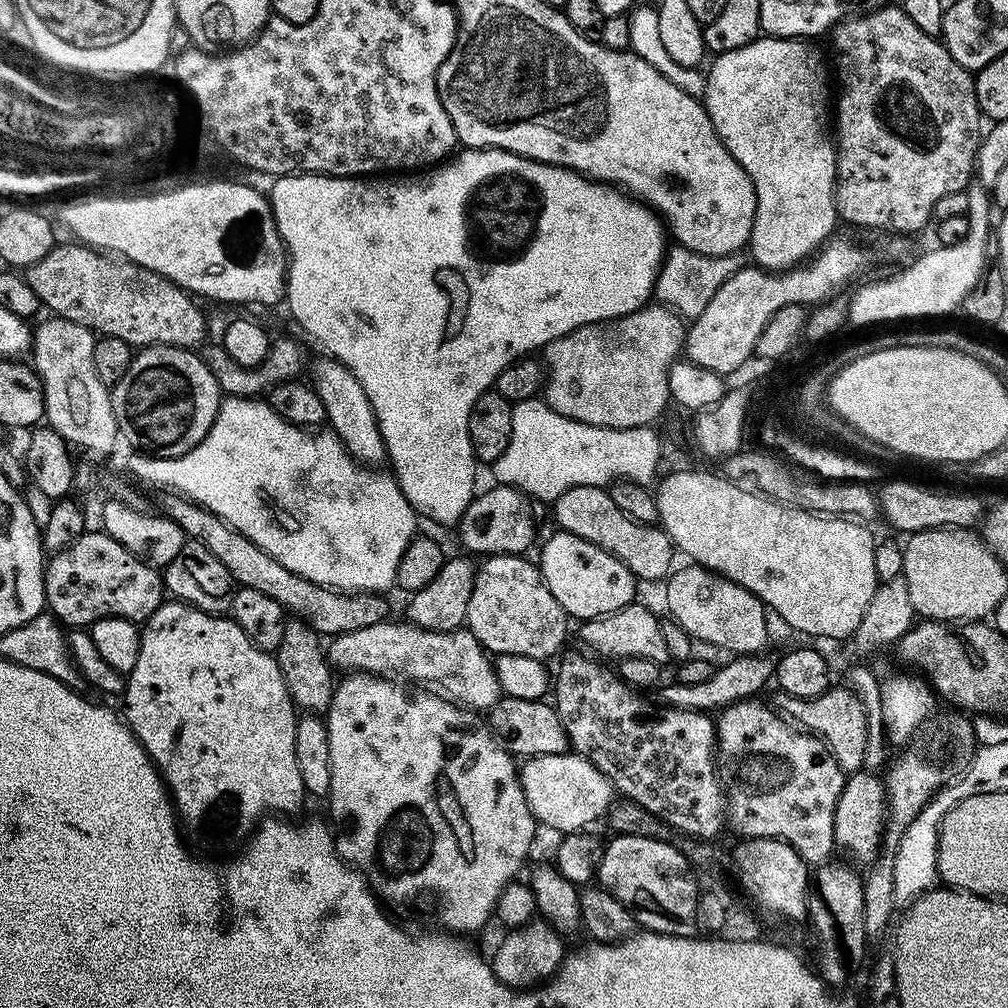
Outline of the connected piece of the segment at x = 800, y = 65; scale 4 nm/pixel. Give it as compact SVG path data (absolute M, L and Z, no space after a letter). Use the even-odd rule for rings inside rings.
M767 34L761 35L759 40L750 42L746 46L738 46L738 50L730 50L729 52L719 53L715 57L716 60L713 62L709 68L706 68L706 79L704 82L704 95L702 97L702 103L704 109L708 112L708 117L710 122L714 126L714 130L720 136L720 140L726 146L726 150L730 150L730 154L734 157L735 160L742 166L742 170L746 170L746 174L750 178L750 182L754 186L754 194L756 195L756 213L754 214L754 226L752 227L752 238L750 241L750 249L752 248L752 256L757 265L765 270L787 270L790 268L795 268L797 264L805 263L813 254L820 251L825 244L828 243L830 237L833 235L832 232L838 225L838 213L836 210L836 146L833 140L833 137L830 135L830 96L828 100L828 76L830 80L830 72L824 69L824 60L811 48L809 41L804 38L785 38L782 36L769 36Z

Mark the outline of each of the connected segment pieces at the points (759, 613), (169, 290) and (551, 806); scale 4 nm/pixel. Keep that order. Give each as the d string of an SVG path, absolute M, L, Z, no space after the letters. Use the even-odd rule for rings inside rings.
M685 563L685 568L677 567L667 577L664 588L664 600L668 603L668 612L674 624L681 627L693 641L713 644L716 648L725 648L728 654L760 654L769 647L766 630L766 606L750 590L736 584L724 576L703 568L701 564Z
M79 242L71 243L61 243L53 247L52 252L44 260L39 264L31 264L26 270L28 284L34 286L34 294L40 296L41 305L45 309L49 308L48 312L53 317L80 323L100 336L122 338L122 342L137 349L170 344L173 348L196 350L209 339L208 320L204 317L203 310L196 305L199 303L173 280L167 280L162 274L146 270L142 266L130 263L129 260L97 252L96 249L85 247Z
M579 754L534 756L523 761L519 769L520 784L532 807L532 814L541 825L549 824L560 834L571 834L587 829L603 817L614 803L614 785L597 765Z

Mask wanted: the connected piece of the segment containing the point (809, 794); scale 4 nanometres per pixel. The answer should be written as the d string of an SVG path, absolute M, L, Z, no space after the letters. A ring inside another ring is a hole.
M760 698L729 704L715 717L714 723L716 751L726 781L727 823L736 827L740 838L757 840L763 836L775 836L778 840L788 841L809 866L829 863L834 856L832 848L836 839L834 816L846 774L828 751L827 744L819 736L805 734L799 727L793 726L775 707L767 708Z

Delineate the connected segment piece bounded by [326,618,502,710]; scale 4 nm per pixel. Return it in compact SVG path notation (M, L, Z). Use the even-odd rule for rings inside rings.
M395 618L378 622L376 625L365 626L352 633L337 635L332 645L326 648L328 663L333 669L341 668L341 673L351 674L358 671L382 676L397 678L396 676L409 676L412 680L425 680L428 684L437 684L439 691L447 699L472 710L488 710L500 699L502 695L499 679L496 676L495 663L490 659L489 653L480 644L476 635L467 630L451 632L435 632L434 629L421 628L411 622L399 624Z

